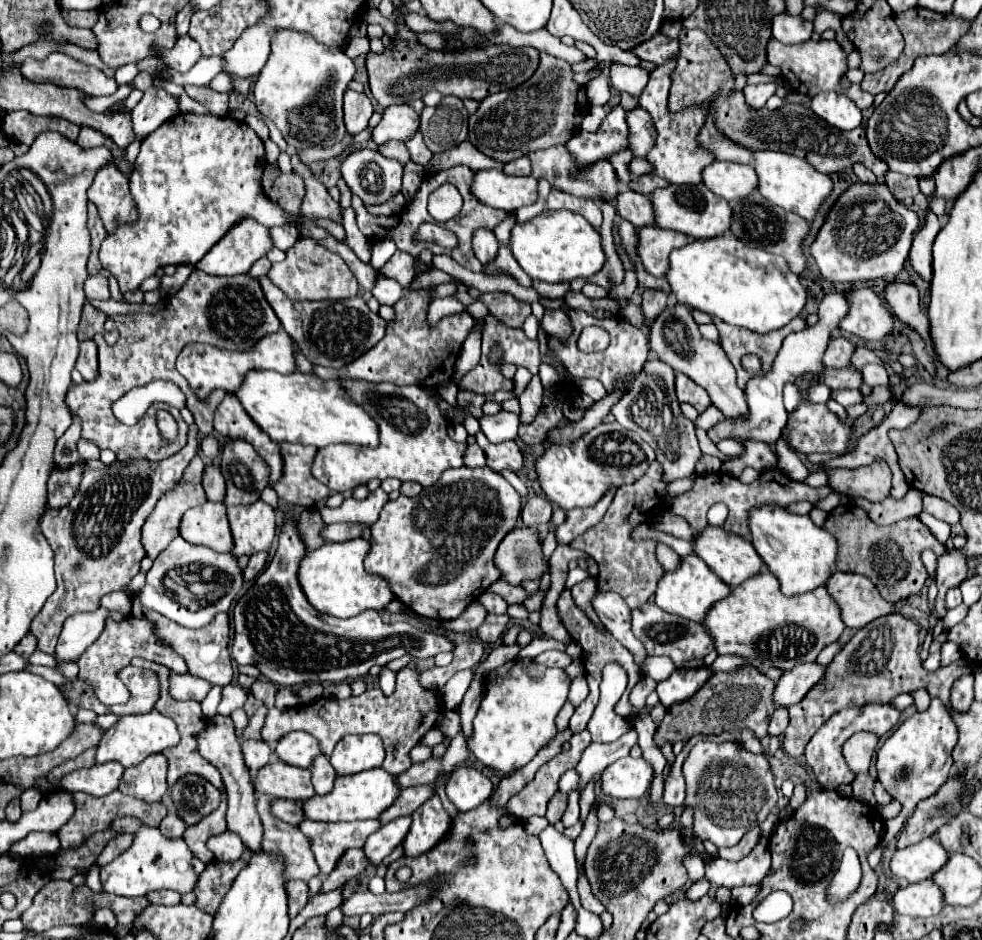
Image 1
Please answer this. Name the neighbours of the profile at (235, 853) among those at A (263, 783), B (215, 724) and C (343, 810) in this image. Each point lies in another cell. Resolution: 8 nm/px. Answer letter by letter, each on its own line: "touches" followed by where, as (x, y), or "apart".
A: apart
B: touches (239, 838)
C: apart

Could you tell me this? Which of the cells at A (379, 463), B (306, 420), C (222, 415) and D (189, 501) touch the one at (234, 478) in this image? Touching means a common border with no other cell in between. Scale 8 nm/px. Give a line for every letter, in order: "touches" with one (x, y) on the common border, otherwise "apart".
A: apart
B: apart
C: touches (258, 455)
D: apart

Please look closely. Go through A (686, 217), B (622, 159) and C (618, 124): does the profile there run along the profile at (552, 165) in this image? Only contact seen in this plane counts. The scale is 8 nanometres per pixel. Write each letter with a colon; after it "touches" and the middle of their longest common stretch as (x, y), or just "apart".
A: apart
B: touches (613, 167)
C: touches (576, 160)

